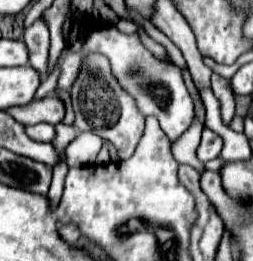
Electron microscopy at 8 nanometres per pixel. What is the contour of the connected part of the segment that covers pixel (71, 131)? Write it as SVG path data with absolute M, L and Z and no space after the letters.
M57 123L55 125L55 139L51 141L51 145L57 147L57 151L65 151L65 147L77 137L77 129L73 125L63 125L63 123Z

